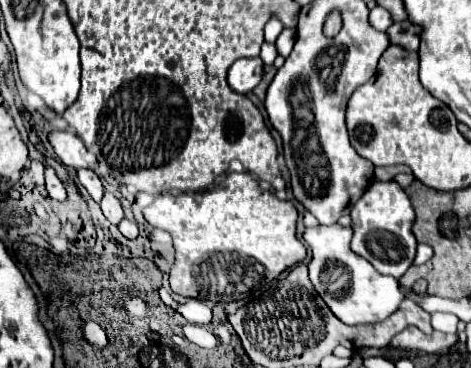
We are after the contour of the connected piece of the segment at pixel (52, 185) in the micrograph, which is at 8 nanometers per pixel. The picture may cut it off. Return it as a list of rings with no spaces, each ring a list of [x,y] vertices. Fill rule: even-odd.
[[[47,167],[45,169],[45,189],[47,189],[47,193],[49,193],[49,197],[58,201],[65,201],[67,199],[66,188],[61,181],[59,181],[59,177],[56,172],[51,169],[51,167]],[[49,175],[53,175],[53,177],[49,177]]]

